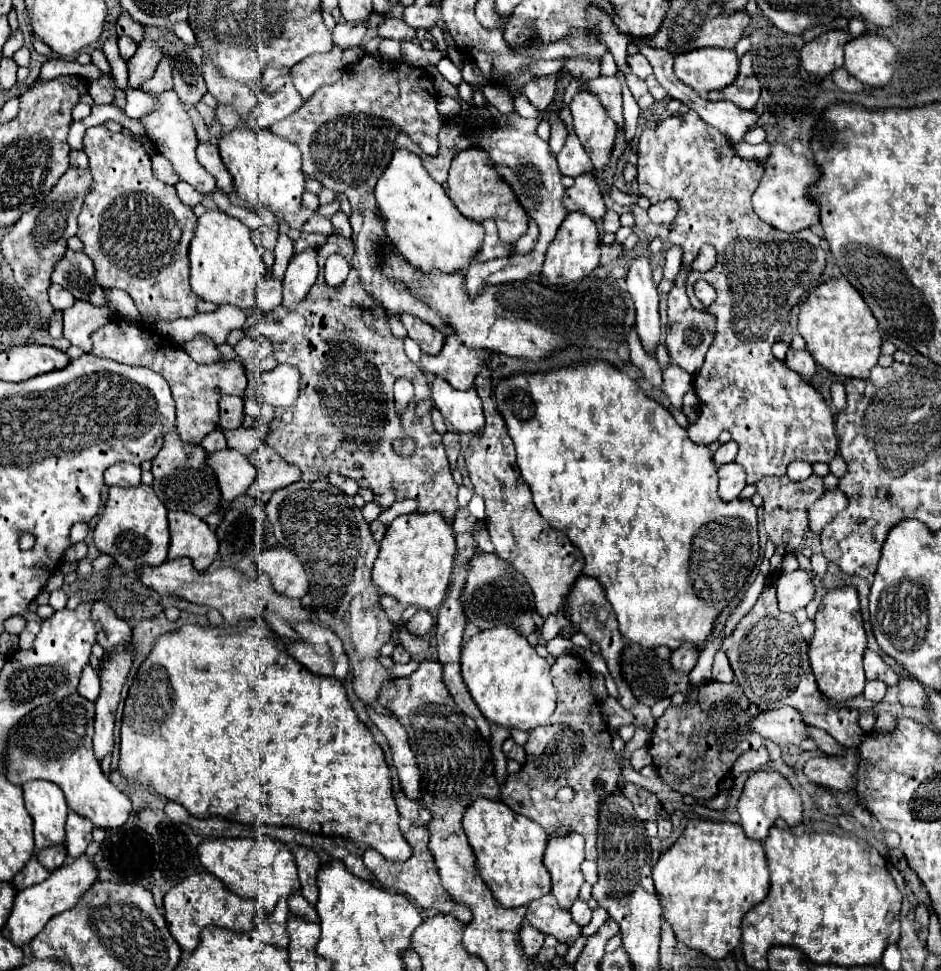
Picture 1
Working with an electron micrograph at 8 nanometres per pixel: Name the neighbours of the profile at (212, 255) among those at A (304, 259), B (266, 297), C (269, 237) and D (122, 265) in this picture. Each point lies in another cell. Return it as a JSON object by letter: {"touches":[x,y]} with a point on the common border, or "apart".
{"A":"apart","B":{"touches":[255,292]},"C":{"touches":[253,240]},"D":{"touches":[189,263]}}

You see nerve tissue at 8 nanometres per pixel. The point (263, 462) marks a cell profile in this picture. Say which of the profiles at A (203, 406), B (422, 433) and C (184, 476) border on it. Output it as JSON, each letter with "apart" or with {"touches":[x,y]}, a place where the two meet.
{"A":"apart","B":{"touches":[284,459]},"C":"apart"}

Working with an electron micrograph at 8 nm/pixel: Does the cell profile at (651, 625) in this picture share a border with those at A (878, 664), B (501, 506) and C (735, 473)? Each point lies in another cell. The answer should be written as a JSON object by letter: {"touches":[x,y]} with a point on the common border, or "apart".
{"A":"apart","B":{"touches":[529,486]},"C":{"touches":[718,489]}}

